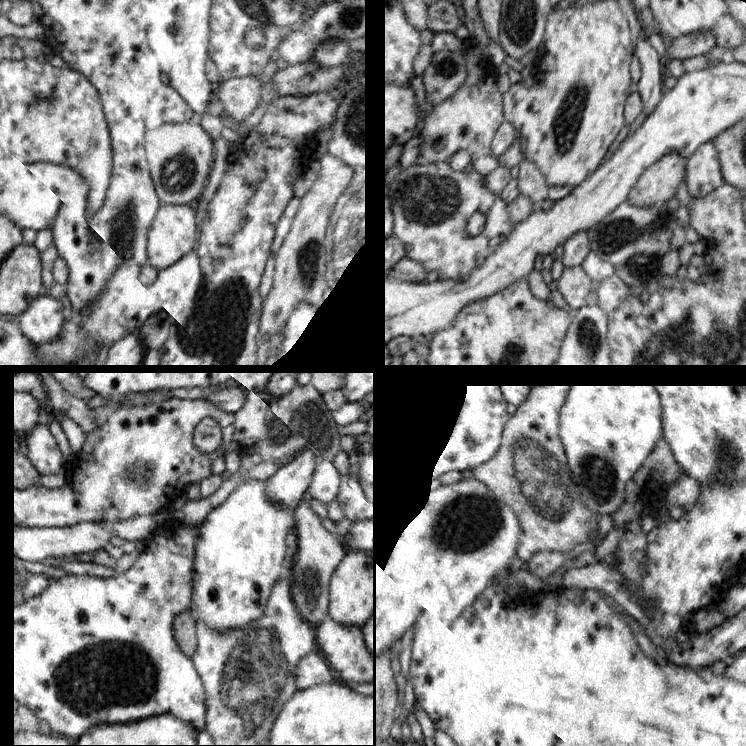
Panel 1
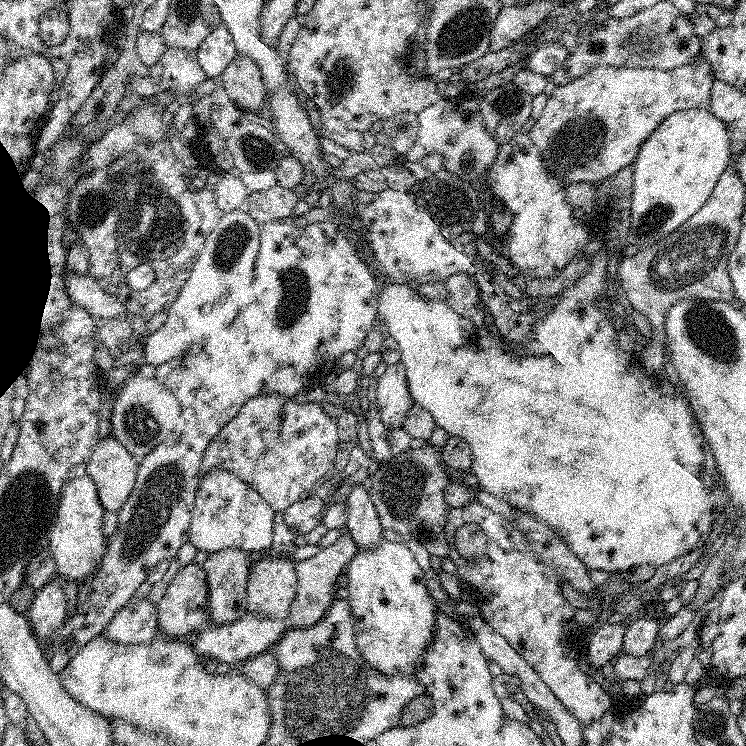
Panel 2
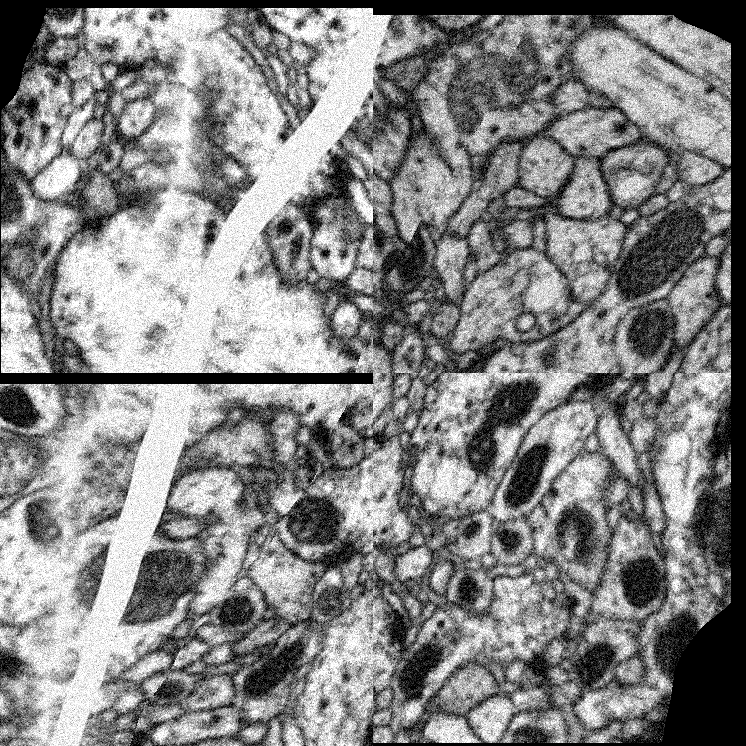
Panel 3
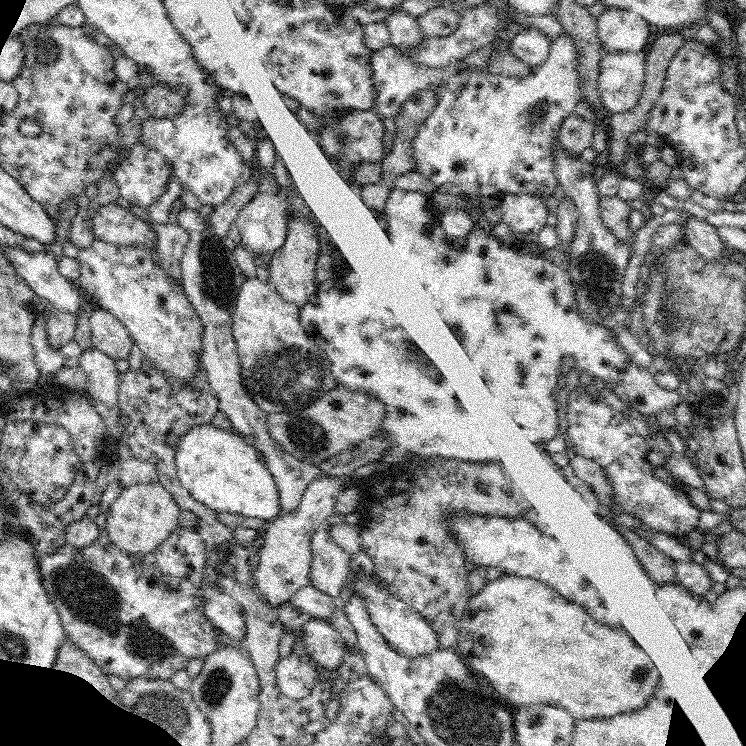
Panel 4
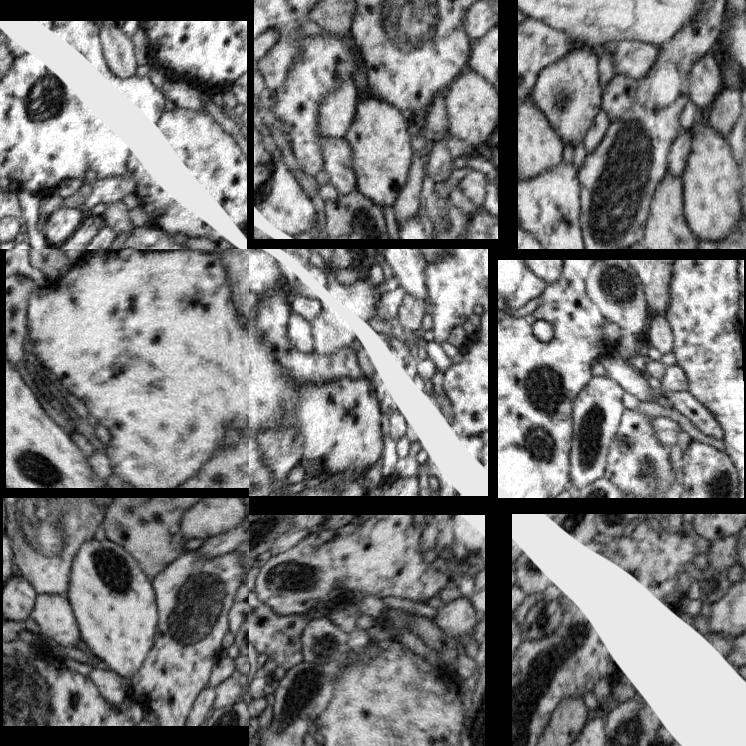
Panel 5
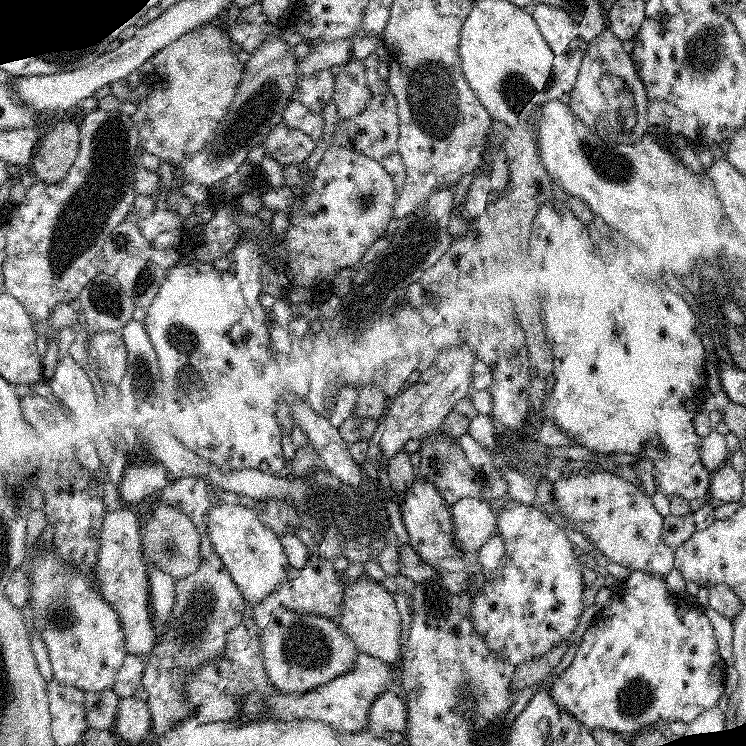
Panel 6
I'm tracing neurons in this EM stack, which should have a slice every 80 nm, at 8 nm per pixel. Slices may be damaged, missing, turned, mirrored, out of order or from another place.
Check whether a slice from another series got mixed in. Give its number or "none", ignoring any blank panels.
4

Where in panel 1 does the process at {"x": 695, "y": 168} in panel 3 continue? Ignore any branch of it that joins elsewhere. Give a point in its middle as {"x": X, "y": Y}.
{"x": 44, "y": 320}

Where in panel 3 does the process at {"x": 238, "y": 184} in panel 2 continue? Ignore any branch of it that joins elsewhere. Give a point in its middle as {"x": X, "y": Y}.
{"x": 511, "y": 543}

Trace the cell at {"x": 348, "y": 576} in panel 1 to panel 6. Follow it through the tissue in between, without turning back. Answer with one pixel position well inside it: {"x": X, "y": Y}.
{"x": 369, "y": 619}

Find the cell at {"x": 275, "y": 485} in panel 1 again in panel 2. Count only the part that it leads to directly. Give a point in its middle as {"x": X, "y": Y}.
{"x": 363, "y": 527}

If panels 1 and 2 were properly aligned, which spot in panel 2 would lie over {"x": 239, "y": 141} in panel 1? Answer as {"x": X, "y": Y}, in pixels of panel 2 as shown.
{"x": 102, "y": 369}

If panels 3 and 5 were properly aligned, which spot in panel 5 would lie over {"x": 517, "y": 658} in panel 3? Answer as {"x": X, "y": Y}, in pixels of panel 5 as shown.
{"x": 592, "y": 669}

